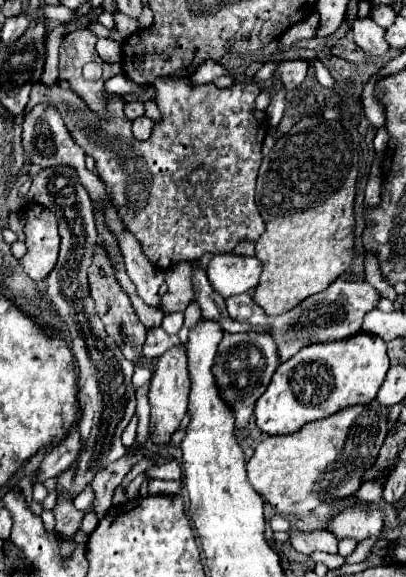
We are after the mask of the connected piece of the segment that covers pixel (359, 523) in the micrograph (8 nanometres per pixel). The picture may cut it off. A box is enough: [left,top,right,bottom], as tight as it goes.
[330,508,382,540]

